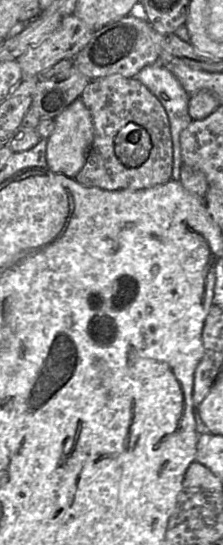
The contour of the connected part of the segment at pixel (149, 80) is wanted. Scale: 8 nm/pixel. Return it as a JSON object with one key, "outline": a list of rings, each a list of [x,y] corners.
{"outline":[[[158,62],[144,67],[135,78],[146,86],[164,107],[170,123],[173,143],[173,180],[180,179],[182,166],[180,134],[193,121],[188,113],[190,95],[166,64]]]}

